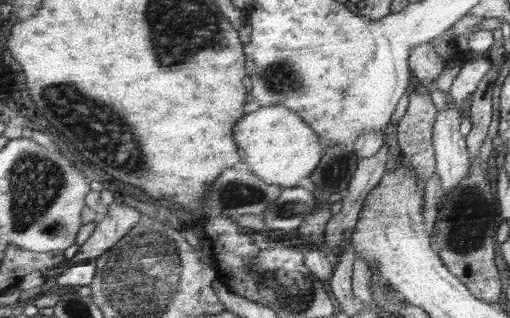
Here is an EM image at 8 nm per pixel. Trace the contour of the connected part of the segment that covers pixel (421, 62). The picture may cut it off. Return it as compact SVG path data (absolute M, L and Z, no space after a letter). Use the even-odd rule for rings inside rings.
M431 43L421 45L411 51L410 67L414 77L419 81L437 80L445 71L448 60L435 51Z

